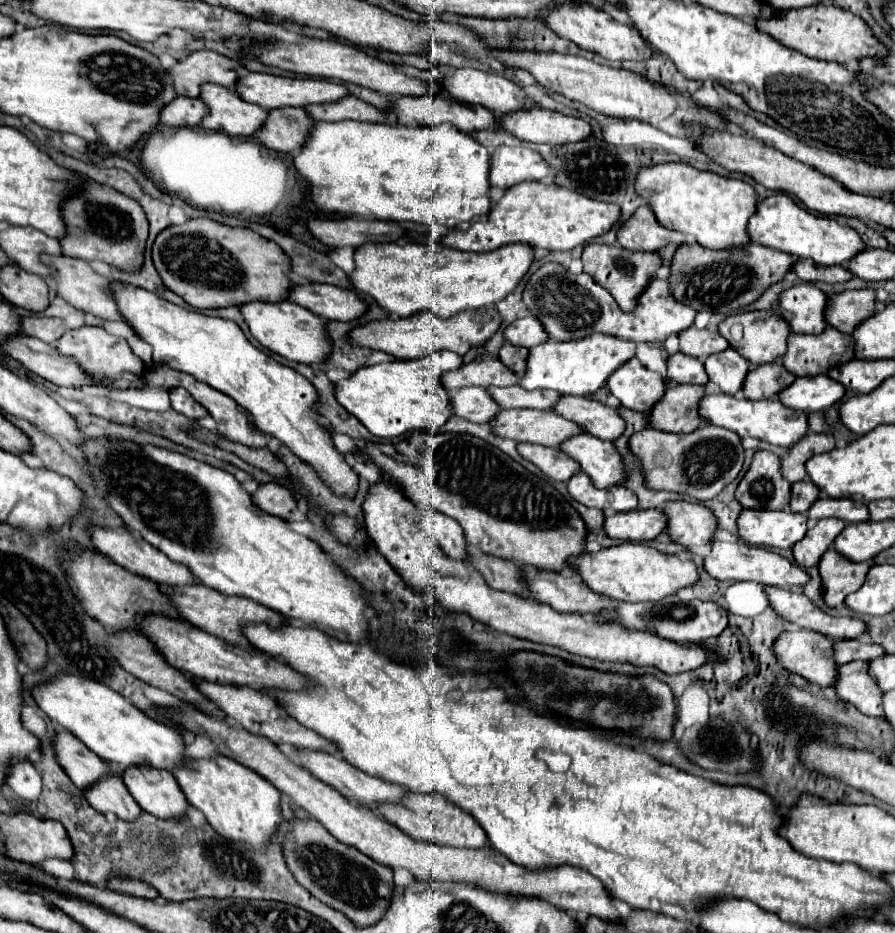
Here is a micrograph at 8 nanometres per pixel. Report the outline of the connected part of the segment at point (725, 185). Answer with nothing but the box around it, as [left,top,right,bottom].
[636,162,758,248]

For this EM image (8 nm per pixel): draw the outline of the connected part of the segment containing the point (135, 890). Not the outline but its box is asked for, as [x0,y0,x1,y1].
[106,880,158,900]

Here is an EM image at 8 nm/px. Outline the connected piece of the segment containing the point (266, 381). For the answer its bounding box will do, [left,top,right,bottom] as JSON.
[108,282,358,496]

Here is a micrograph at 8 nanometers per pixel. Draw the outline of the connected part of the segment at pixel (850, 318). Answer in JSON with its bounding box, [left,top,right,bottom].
[824,290,876,334]

